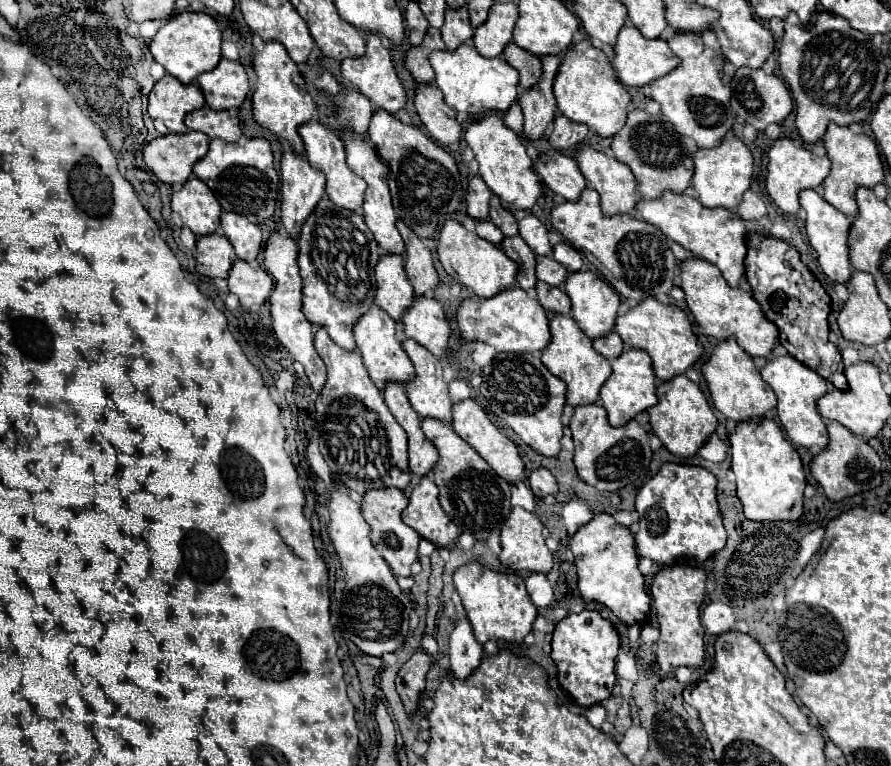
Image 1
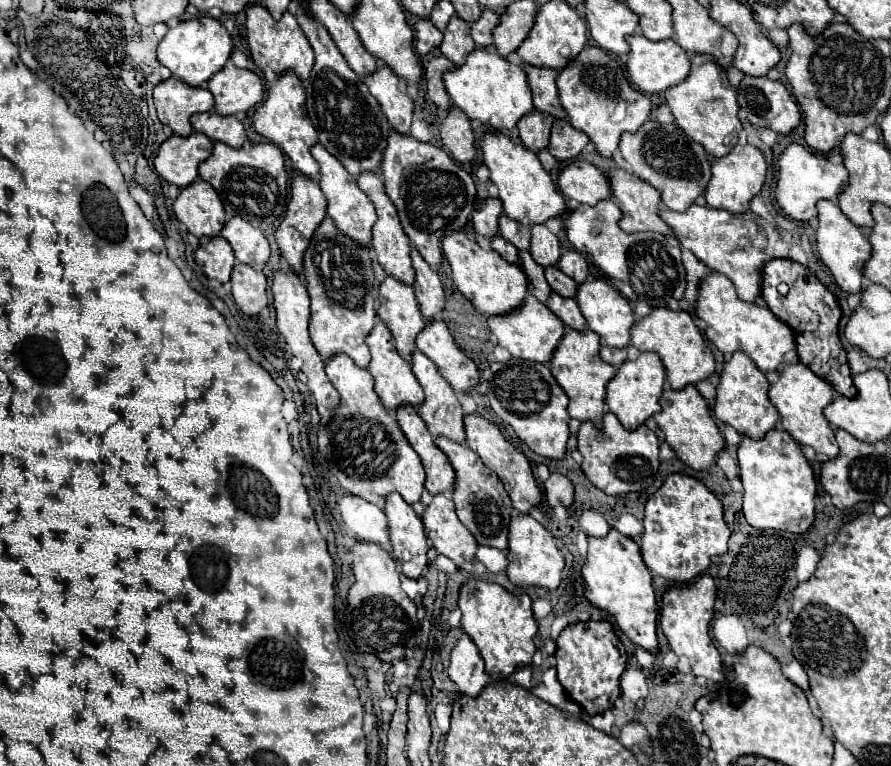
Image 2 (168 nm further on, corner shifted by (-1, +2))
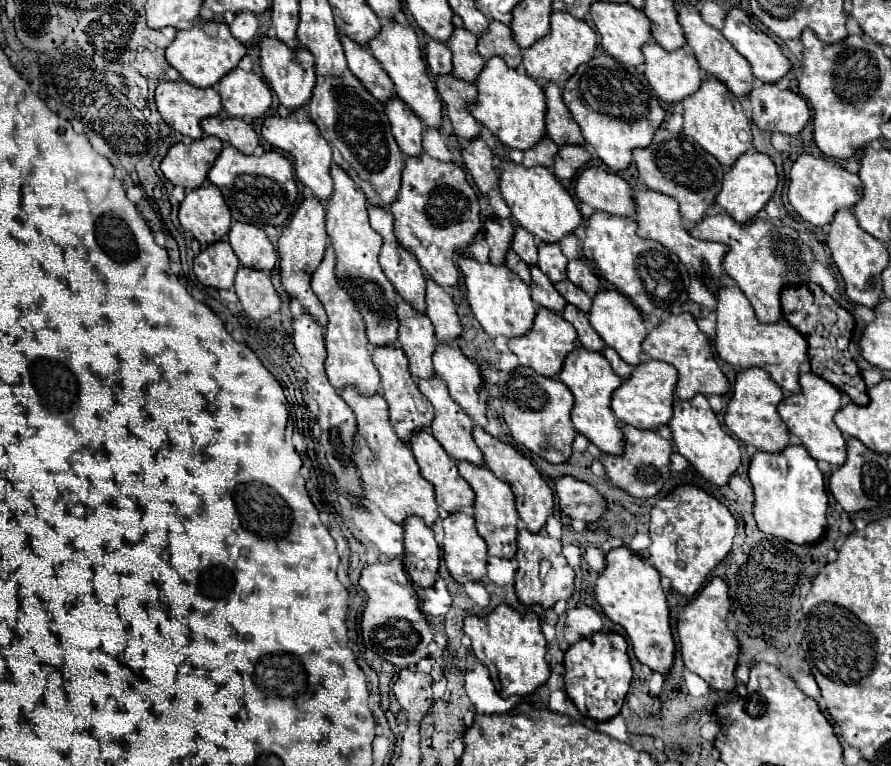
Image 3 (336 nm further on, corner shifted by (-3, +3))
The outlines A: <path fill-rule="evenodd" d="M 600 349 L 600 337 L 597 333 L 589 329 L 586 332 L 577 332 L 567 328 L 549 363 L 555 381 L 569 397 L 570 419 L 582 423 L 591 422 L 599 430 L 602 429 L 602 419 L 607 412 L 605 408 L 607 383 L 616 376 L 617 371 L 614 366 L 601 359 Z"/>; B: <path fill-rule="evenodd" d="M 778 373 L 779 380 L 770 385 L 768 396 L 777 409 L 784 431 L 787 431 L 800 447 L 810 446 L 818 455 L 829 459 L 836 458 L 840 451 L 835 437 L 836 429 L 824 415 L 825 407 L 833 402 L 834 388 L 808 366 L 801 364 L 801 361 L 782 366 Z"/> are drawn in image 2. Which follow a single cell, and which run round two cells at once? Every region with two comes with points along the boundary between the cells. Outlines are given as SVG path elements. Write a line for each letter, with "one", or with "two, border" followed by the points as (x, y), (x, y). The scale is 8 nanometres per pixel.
A: one
B: one

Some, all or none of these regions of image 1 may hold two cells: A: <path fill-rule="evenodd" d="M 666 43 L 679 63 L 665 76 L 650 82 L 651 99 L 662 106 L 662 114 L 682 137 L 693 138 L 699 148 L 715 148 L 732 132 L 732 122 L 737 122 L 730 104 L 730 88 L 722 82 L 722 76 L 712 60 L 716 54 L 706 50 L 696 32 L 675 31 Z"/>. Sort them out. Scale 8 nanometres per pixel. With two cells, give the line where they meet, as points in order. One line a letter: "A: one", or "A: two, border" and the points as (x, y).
A: one

